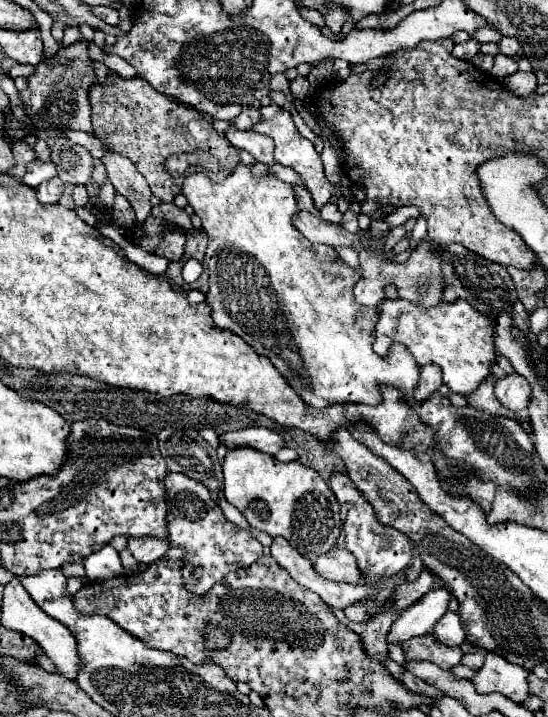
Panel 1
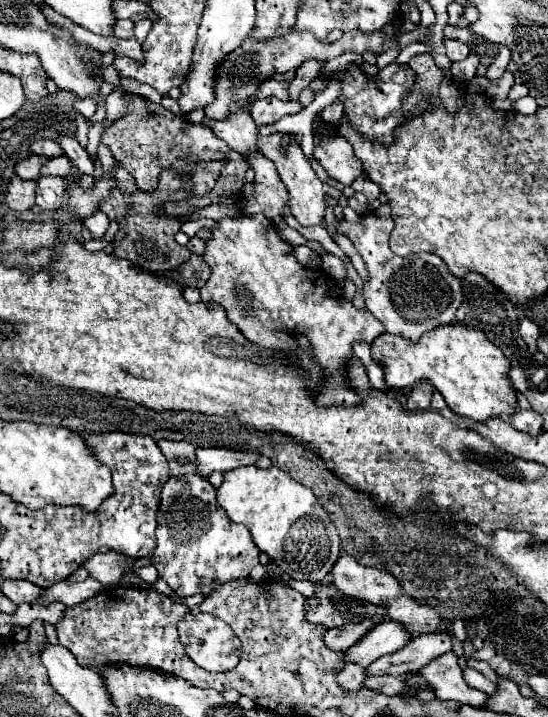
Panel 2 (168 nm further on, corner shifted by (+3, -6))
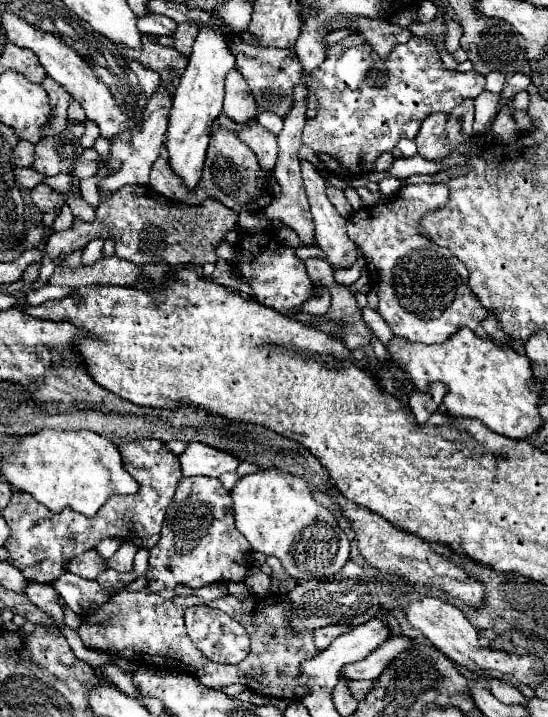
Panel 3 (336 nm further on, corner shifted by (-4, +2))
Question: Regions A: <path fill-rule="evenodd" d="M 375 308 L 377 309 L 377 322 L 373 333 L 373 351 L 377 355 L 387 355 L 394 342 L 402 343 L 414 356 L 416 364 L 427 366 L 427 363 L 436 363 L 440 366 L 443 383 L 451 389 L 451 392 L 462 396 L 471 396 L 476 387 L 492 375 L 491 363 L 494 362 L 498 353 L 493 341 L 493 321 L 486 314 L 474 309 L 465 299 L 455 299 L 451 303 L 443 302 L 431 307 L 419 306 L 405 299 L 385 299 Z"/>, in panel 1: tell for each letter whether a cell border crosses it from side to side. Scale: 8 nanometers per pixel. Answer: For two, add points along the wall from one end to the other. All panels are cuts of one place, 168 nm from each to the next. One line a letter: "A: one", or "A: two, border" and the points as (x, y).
A: one

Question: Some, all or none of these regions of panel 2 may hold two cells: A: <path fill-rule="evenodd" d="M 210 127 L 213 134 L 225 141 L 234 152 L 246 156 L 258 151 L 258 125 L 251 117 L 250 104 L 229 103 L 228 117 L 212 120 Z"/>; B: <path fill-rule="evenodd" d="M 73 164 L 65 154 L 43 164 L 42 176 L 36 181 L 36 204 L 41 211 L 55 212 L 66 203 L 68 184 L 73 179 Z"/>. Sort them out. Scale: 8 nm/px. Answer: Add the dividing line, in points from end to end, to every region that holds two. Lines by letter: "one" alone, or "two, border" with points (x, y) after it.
A: one
B: two, border (42, 176), (51, 174), (70, 180)

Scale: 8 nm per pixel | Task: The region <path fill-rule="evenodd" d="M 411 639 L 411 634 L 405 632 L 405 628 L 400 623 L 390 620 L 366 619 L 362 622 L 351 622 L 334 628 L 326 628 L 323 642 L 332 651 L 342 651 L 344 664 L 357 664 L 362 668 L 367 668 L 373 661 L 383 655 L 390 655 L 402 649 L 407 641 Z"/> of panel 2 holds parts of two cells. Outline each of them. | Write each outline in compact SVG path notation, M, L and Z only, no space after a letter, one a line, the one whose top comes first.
M390 618L384 621L377 620L376 625L373 625L372 629L369 629L369 632L357 641L357 644L344 652L343 662L367 668L379 657L402 649L409 639L411 639L411 634L405 632L405 628L400 623Z
M366 619L362 622L351 622L334 628L326 628L323 642L332 651L345 652L349 647L357 644L365 633L376 625L377 619Z

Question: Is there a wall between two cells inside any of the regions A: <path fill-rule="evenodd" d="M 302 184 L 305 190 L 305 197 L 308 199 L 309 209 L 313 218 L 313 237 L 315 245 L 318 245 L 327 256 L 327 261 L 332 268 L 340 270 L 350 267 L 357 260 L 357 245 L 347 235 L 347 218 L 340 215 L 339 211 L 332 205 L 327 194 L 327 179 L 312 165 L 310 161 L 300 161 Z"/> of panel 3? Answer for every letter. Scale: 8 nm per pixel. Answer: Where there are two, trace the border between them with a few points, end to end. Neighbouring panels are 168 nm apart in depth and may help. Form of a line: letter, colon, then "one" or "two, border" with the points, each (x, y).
A: one

